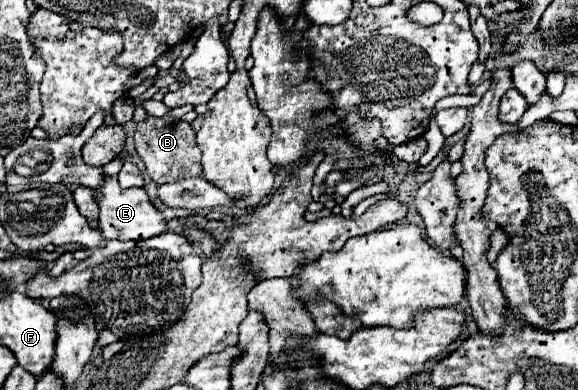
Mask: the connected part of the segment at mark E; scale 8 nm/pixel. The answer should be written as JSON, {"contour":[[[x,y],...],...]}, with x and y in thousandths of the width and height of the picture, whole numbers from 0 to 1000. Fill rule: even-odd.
{"contour":[[[183,456],[180,477],[166,487],[173,513],[173,590],[183,615],[246,615],[284,600],[291,590],[291,569],[284,549],[260,518],[249,482],[208,482],[204,462]]]}

